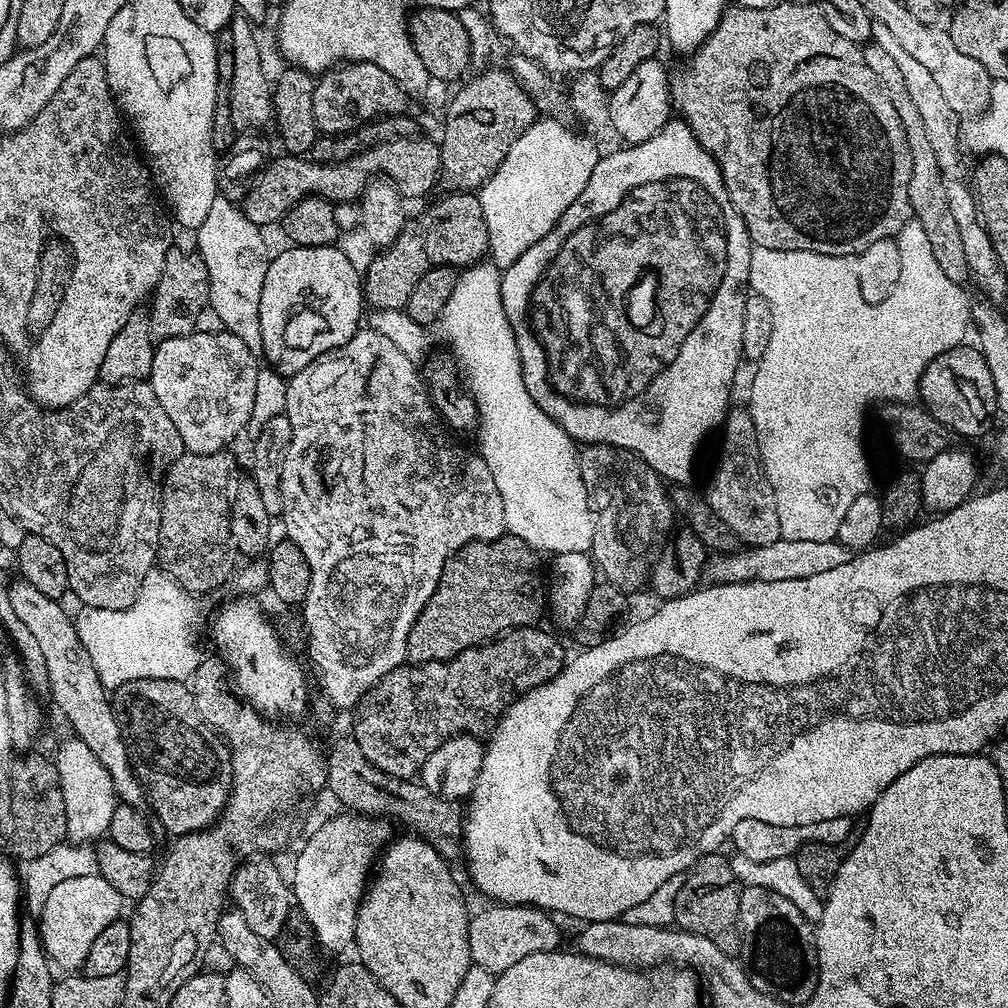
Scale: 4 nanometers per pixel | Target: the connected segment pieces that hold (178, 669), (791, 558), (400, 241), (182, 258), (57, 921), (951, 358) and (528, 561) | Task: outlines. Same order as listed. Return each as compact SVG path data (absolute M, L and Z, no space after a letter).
M153 566L142 582L138 598L122 610L109 608L81 607L80 617L75 617L76 632L90 654L98 676L106 686L125 684L138 678L166 678L187 681L196 673L202 653L196 645L195 624L200 620L200 608L195 604L193 593L185 592L171 572L160 566Z
M781 539L770 542L770 546L749 547L744 552L728 552L725 556L714 555L707 561L706 576L714 584L745 584L746 582L790 582L794 578L811 578L813 574L823 574L826 570L835 570L837 566L846 566L854 555L852 549L846 547L841 540L827 540L826 542L794 542Z
M452 190L447 194L449 196L430 205L417 220L409 219L389 248L375 253L368 273L365 271L362 276L362 287L369 305L403 309L418 278L422 278L426 270L443 264L463 270L481 263L488 256L488 231L486 218L482 218L479 195L472 190Z
M169 247L166 262L162 266L162 274L156 283L156 290L150 297L150 305L152 304L150 323L153 337L157 341L195 332L198 314L209 304L210 278L206 270L206 262L200 257L199 251L189 248Z
M96 872L90 875L74 876L58 883L47 896L46 906L43 907L40 913L40 923L38 926L40 929L41 943L44 945L44 951L47 957L57 967L60 965L68 968L64 970L79 969L83 965L86 954L89 953L90 945L94 942L94 939L97 938L98 934L110 922L119 919L122 903L124 903L124 898L117 888L105 880L104 876Z
M976 346L951 348L926 366L920 379L919 403L948 431L957 436L980 436L988 428L992 415L997 415L994 380Z
M511 534L499 536L497 540L475 540L458 549L446 562L442 578L438 578L438 586L430 594L430 602L426 602L422 614L410 626L407 663L419 666L431 660L452 660L467 648L497 639L513 628L535 625L540 611L546 608L546 580L540 577L539 559L536 549Z

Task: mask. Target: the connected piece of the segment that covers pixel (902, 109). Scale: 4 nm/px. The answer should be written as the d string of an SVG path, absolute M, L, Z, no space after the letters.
M875 42L863 45L863 49L866 66L870 66L878 82L882 82L886 90L886 98L890 98L894 111L898 113L898 118L902 121L902 130L906 130L906 146L910 146L910 206L913 217L920 223L922 230L926 230L926 242L928 248L934 250L934 262L938 262L940 274L950 282L961 286L967 285L970 273L966 266L962 238L958 235L958 222L954 222L950 201L947 200L946 190L942 186L942 170L938 170L938 161L934 149L930 147L922 117L918 115L918 110L910 99L910 93L906 91L906 81L898 71L893 56Z

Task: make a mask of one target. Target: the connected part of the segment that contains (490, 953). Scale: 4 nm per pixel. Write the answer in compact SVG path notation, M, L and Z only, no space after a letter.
M499 902L488 907L492 908L473 911L468 922L468 945L473 965L499 974L514 966L514 962L530 958L530 954L555 952L561 947L560 928L544 909Z

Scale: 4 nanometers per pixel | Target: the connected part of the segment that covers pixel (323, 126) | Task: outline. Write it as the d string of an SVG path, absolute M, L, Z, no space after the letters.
M365 60L344 62L339 66L329 68L327 72L323 73L315 81L314 94L312 95L312 101L314 102L314 122L317 129L325 136L352 134L360 130L356 128L362 127L367 120L369 122L375 121L381 114L385 117L390 117L403 113L407 109L404 107L407 106L408 100L410 100L409 93L405 92L404 87L386 70L382 70L382 66L374 66Z

